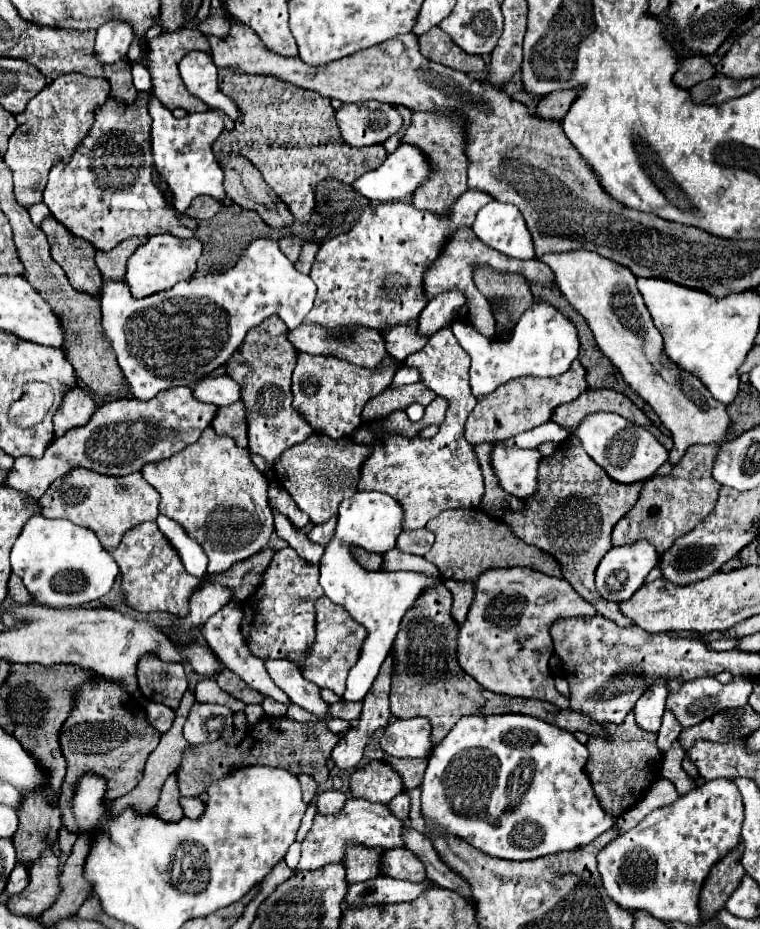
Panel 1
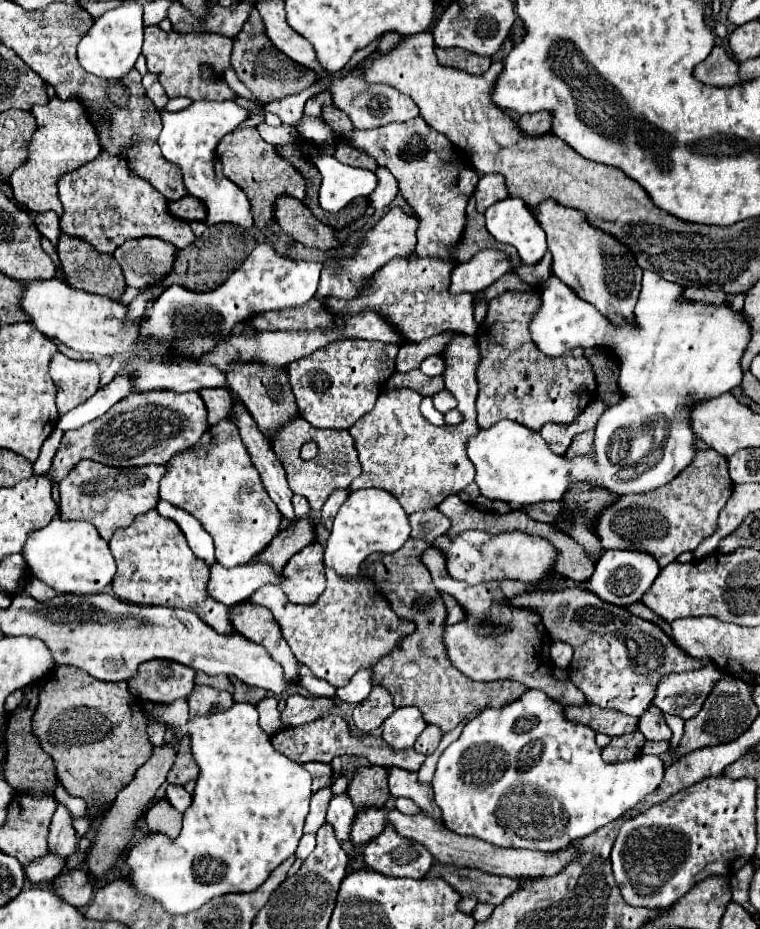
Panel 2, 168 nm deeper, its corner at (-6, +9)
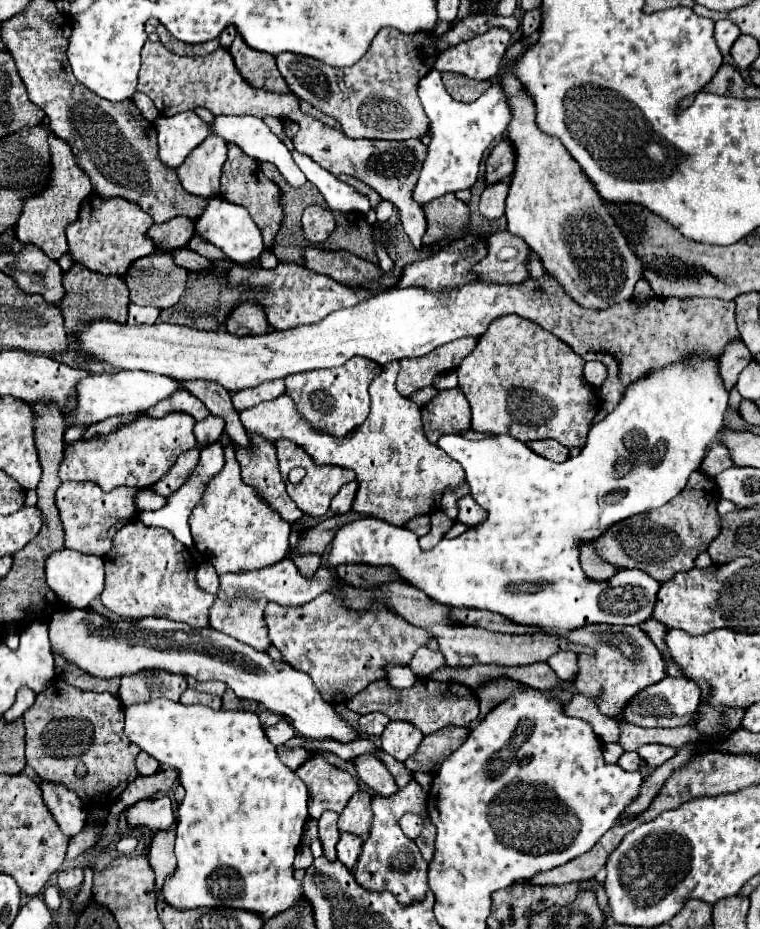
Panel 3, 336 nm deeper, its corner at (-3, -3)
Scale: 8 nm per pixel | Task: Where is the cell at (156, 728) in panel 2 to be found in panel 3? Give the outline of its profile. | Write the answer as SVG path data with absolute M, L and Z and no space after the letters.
M139 752L137 754L137 770L141 776L155 774L159 770L159 762L153 756L149 756L147 752Z

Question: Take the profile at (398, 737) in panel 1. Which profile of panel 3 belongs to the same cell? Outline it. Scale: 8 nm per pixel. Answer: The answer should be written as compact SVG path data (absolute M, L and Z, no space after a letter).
M389 722L381 734L381 748L395 760L405 762L421 744L423 732L409 722Z

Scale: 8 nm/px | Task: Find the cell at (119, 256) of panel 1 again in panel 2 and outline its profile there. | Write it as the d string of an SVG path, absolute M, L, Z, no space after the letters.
M142 238L122 244L114 252L114 258L124 270L126 284L144 290L158 284L172 272L176 254L178 250L170 246L170 242L158 238Z

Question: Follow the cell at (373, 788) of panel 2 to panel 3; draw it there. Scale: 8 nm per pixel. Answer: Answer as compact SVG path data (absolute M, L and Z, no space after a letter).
M357 792L349 802L347 808L341 812L339 830L353 832L357 836L367 836L371 826L371 794Z

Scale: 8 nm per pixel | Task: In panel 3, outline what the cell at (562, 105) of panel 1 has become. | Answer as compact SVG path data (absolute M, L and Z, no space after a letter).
M503 138L487 158L487 172L485 172L487 182L493 184L509 178L515 168L513 164L515 164L515 148L507 138Z

